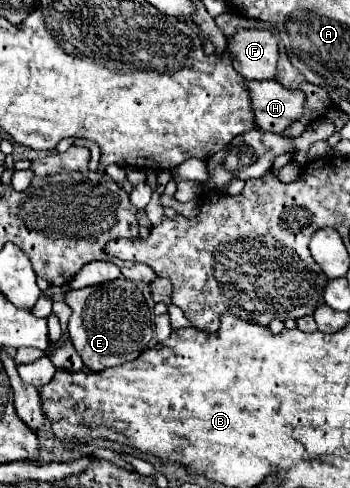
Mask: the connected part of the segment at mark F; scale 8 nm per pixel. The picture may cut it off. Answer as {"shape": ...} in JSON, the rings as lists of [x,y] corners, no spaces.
{"shape":[[[237,30],[227,42],[227,50],[245,80],[273,80],[277,76],[277,38],[269,30]]]}

